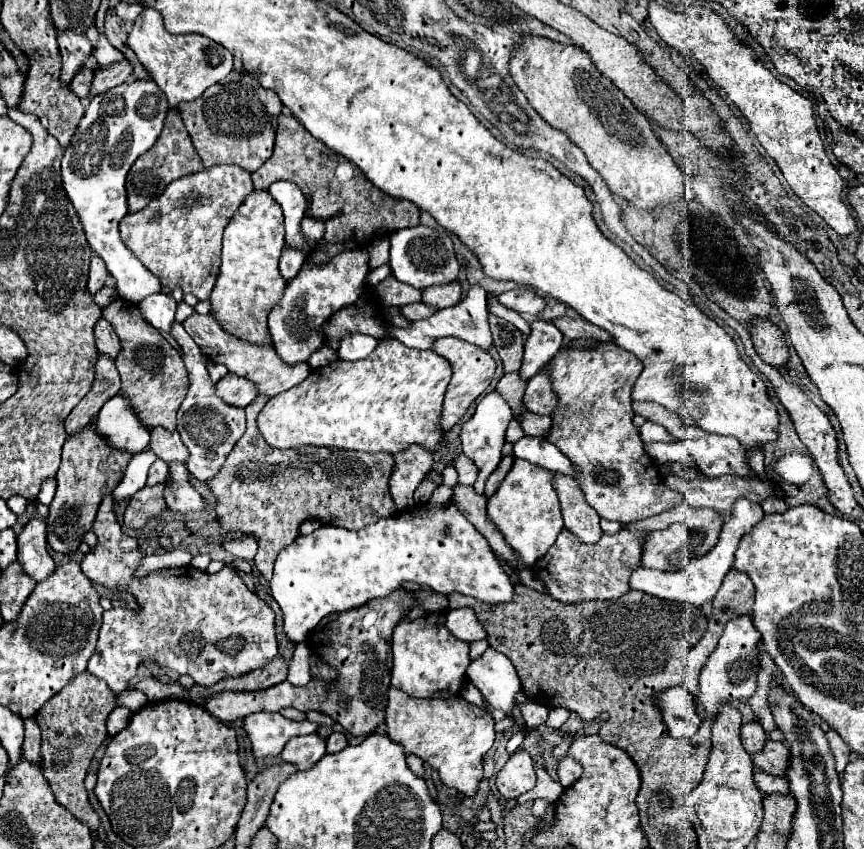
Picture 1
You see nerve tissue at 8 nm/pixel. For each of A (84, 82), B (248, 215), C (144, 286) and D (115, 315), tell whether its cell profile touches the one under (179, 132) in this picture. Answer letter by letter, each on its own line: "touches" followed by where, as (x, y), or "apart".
A: apart
B: apart
C: touches (138, 157)
D: apart

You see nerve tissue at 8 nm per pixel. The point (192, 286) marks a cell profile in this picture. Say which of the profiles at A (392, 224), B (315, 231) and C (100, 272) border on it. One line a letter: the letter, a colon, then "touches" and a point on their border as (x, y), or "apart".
A: touches (252, 181)
B: apart
C: apart

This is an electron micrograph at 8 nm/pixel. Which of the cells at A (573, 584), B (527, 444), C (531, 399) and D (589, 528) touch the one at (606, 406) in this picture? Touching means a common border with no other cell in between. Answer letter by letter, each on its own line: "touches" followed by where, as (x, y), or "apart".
A: touches (649, 516)
B: touches (562, 454)
C: touches (552, 390)
D: touches (585, 499)

